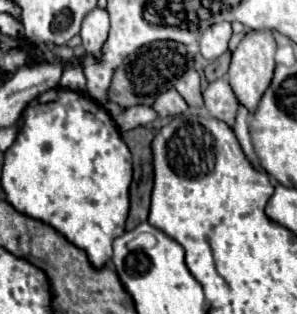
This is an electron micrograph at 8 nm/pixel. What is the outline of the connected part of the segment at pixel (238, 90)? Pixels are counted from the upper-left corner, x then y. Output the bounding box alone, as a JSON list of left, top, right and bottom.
[229,30,275,112]

